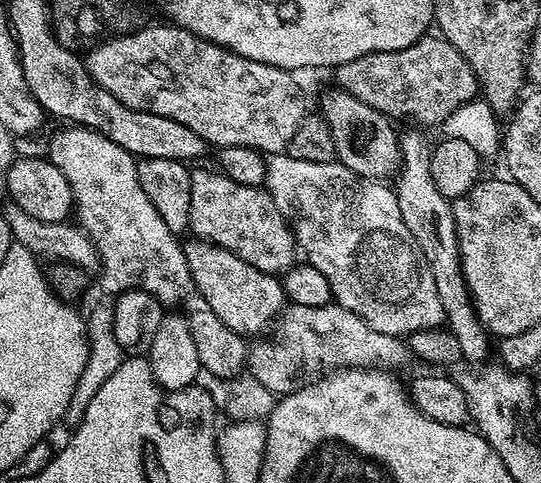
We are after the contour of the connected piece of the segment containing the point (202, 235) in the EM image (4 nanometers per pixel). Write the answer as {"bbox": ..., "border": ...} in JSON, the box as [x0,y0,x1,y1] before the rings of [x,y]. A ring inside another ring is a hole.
{"bbox":[189,168,296,275],"border":[[[195,168],[190,174],[190,190],[192,191],[192,199],[190,200],[189,232],[197,240],[208,241],[211,245],[218,245],[221,249],[227,249],[232,255],[244,259],[244,263],[248,263],[265,273],[281,275],[294,266],[296,263],[294,230],[291,229],[289,221],[278,210],[276,203],[271,199],[265,188],[241,186],[240,183],[233,182],[221,171],[209,173],[206,169],[197,170]]]}

